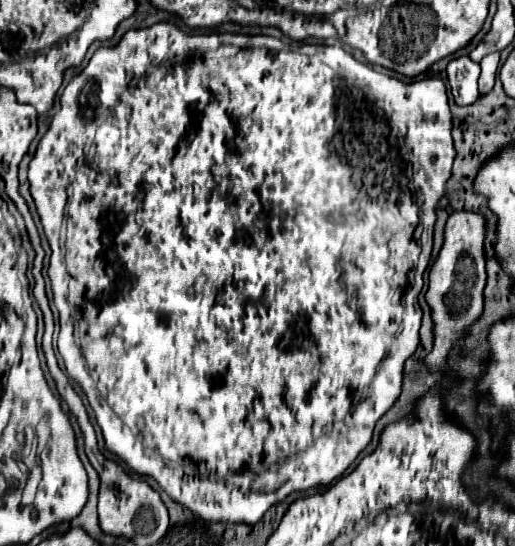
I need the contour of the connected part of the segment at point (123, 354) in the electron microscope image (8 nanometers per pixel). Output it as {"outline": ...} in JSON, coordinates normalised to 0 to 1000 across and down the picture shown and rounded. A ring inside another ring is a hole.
{"outline":[[[301,42],[301,46],[293,46],[293,49],[285,49],[285,53],[254,53],[254,57],[247,57],[247,60],[243,60],[243,64],[239,64],[239,68],[235,68],[235,71],[231,71],[231,79],[227,79],[227,82],[216,82],[216,79],[196,79],[196,86],[192,86],[192,90],[188,90],[188,93],[184,93],[184,97],[181,97],[181,104],[177,104],[177,108],[173,108],[173,115],[169,115],[169,123],[165,123],[165,126],[161,126],[161,130],[157,130],[157,134],[150,134],[150,137],[146,137],[146,141],[142,141],[142,145],[138,145],[138,148],[134,148],[134,156],[130,156],[130,159],[126,159],[126,167],[122,167],[122,174],[118,174],[118,200],[115,200],[115,203],[111,203],[111,211],[107,211],[107,214],[103,214],[103,222],[99,222],[99,229],[95,229],[95,236],[91,236],[91,244],[87,244],[87,247],[83,247],[83,255],[80,255],[80,258],[76,258],[76,269],[72,269],[72,277],[68,277],[68,284],[64,284],[64,291],[60,291],[60,299],[56,299],[56,350],[60,350],[60,357],[64,357],[64,368],[68,368],[68,375],[72,375],[72,390],[76,390],[76,397],[80,397],[80,408],[83,408],[83,419],[87,419],[87,430],[91,430],[91,441],[95,441],[95,449],[99,449],[99,460],[103,460],[103,463],[99,463],[99,482],[95,482],[95,496],[91,496],[91,500],[95,500],[95,511],[99,511],[99,529],[103,529],[103,551],[107,551],[107,562],[111,562],[111,566],[115,566],[115,592],[118,592],[118,606],[115,606],[115,625],[111,625],[111,636],[115,636],[115,647],[118,647],[118,654],[122,654],[122,658],[126,658],[126,676],[130,676],[130,687],[134,687],[134,690],[138,690],[138,694],[142,694],[142,698],[150,698],[150,701],[153,701],[153,705],[157,705],[157,712],[161,712],[161,720],[165,720],[165,723],[169,723],[169,731],[173,731],[173,742],[177,742],[177,749],[181,749],[181,753],[184,753],[184,760],[188,760],[188,775],[192,775],[192,782],[196,782],[196,789],[200,789],[200,804],[204,804],[204,819],[208,819],[208,822],[212,822],[212,826],[216,826],[216,830],[223,830],[223,833],[227,833],[227,837],[235,837],[235,841],[239,841],[239,844],[243,844],[243,848],[247,848],[247,852],[250,852],[250,855],[254,855],[254,859],[258,859],[258,863],[266,863],[266,866],[270,866],[270,870],[293,870],[293,874],[301,874],[301,877],[305,877],[305,885],[309,885],[309,888],[313,888],[313,896],[317,896],[317,899],[320,899],[320,903],[324,903],[324,907],[328,907],[328,910],[332,910],[332,914],[336,914],[336,918],[344,918],[344,921],[351,921],[351,925],[359,925],[359,929],[363,929],[363,932],[367,932],[367,936],[371,936],[371,940],[379,940],[379,943],[383,943],[383,947],[390,947],[390,951],[394,951],[394,954],[433,954],[433,958],[483,958],[483,962],[491,962],[491,958],[499,958],[499,954],[507,954],[507,947],[511,947],[511,943],[515,943],[515,940],[518,940],[518,932],[522,932],[522,929],[526,929],[526,925],[530,925],[530,921],[538,921],[538,918],[550,918],[550,914],[553,914],[553,910],[557,910],[557,907],[561,907],[561,903],[565,903],[565,899],[596,899],[596,896],[600,896],[600,892],[612,892],[612,888],[639,888],[639,885],[643,885],[643,881],[647,881],[647,877],[654,877],[654,874],[662,874],[662,870],[666,870],[666,866],[670,866],[670,859],[674,859],[674,855],[678,855],[678,852],[682,852],[682,848],[685,848],[685,844],[689,844],[689,841],[693,841],[693,833],[697,833],[697,830],[701,830],[701,826],[705,826],[705,822],[709,822],[709,819],[713,819],[713,815],[717,815],[717,808],[720,808],[720,793],[724,793],[724,782],[728,782],[728,775],[732,775],[732,771],[736,771],[736,767],[740,767],[740,760],[744,760],[744,756],[748,756],[748,753],[751,753],[751,749],[755,749],[755,745],[759,745],[759,742],[763,742],[763,738],[767,738],[767,731],[771,731],[771,727],[775,727],[775,720],[779,720],[779,694],[783,694],[783,665],[786,665],[786,658],[790,658],[790,654],[794,654],[794,650],[802,650],[802,647],[806,647],[806,639],[810,639],[810,632],[814,632],[814,599],[817,599],[817,562],[814,562],[814,555],[810,555],[810,540],[814,540],[814,533],[817,533],[817,526],[821,526],[821,496],[825,496],[825,489],[829,489],[829,485],[833,485],[833,471],[837,471],[837,449],[841,449],[841,412],[845,412],[845,401],[849,401],[849,397],[845,397],[845,379],[849,379],[849,368],[852,368],[852,361],[856,361],[856,357],[860,357],[860,350],[864,350],[864,335],[868,335],[868,328],[872,328],[872,324],[876,324],[876,302],[880,302],[880,291],[883,291],[883,273],[880,273],[880,255],[876,255],[876,207],[872,207],[872,192],[868,192],[868,174],[864,174],[864,156],[860,156],[860,148],[856,148],[856,145],[821,145],[821,148],[802,148],[802,152],[786,152],[786,148],[775,148],[775,145],[767,145],[767,141],[751,141],[751,137],[744,137],[744,134],[732,134],[732,130],[724,130],[724,126],[717,126],[717,123],[713,123],[713,119],[705,119],[705,115],[697,115],[697,112],[689,112],[689,108],[685,108],[685,101],[682,101],[682,97],[674,97],[674,93],[670,93],[670,90],[666,90],[666,86],[654,86],[654,82],[650,82],[650,86],[643,86],[643,84],[639,84],[639,82],[602,82],[602,81],[590,81],[590,79],[584,79],[584,81],[579,81],[579,79],[575,79],[575,81],[577,81],[577,90],[569,90],[569,86],[565,86],[565,82],[557,82],[557,79],[546,79],[546,75],[542,75],[542,71],[534,71],[534,68],[522,68],[522,64],[503,64],[503,68],[499,68],[499,64],[495,64],[495,68],[480,68],[480,64],[445,64],[445,60],[441,60],[441,64],[363,64],[363,60],[355,60],[355,57],[351,57],[351,53],[344,53],[344,49],[340,49],[340,46],[332,46],[332,42]],[[181,262],[184,262],[184,269],[188,269],[188,266],[192,266],[192,262],[196,262],[196,269],[200,269],[200,266],[204,266],[204,288],[200,288],[200,295],[196,295],[196,306],[173,306],[173,291],[161,291],[161,295],[157,295],[157,299],[161,299],[161,302],[153,302],[153,310],[150,310],[150,295],[153,295],[153,291],[157,291],[157,288],[165,288],[165,280],[169,280],[169,273],[177,273],[177,266],[181,266]],[[126,375],[130,375],[130,434],[126,434],[126,456],[118,456],[118,449],[115,449],[115,427],[118,427],[118,412],[122,412],[122,394],[126,394]],[[181,588],[212,588],[212,595],[204,595],[204,599],[200,599],[200,592],[196,592],[196,599],[192,599],[192,603],[181,603],[181,595],[184,595],[184,592],[181,592]],[[503,877],[507,877],[507,892],[511,892],[511,896],[507,896],[507,899],[499,899],[499,896],[503,896],[503,892],[495,892],[495,888],[491,888],[491,885],[495,885],[495,881],[503,881]]]}

